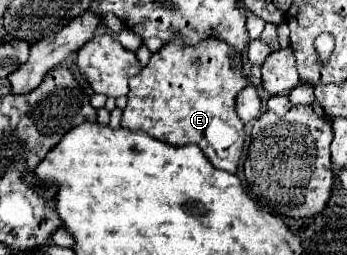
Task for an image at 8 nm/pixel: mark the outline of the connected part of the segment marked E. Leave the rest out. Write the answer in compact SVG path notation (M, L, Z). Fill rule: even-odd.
M172 39L150 63L130 79L128 105L120 127L144 131L158 141L170 145L194 143L202 149L216 169L236 173L244 149L244 123L236 113L236 95L246 87L246 77L240 67L242 59L220 39L204 39L202 45L186 47Z

